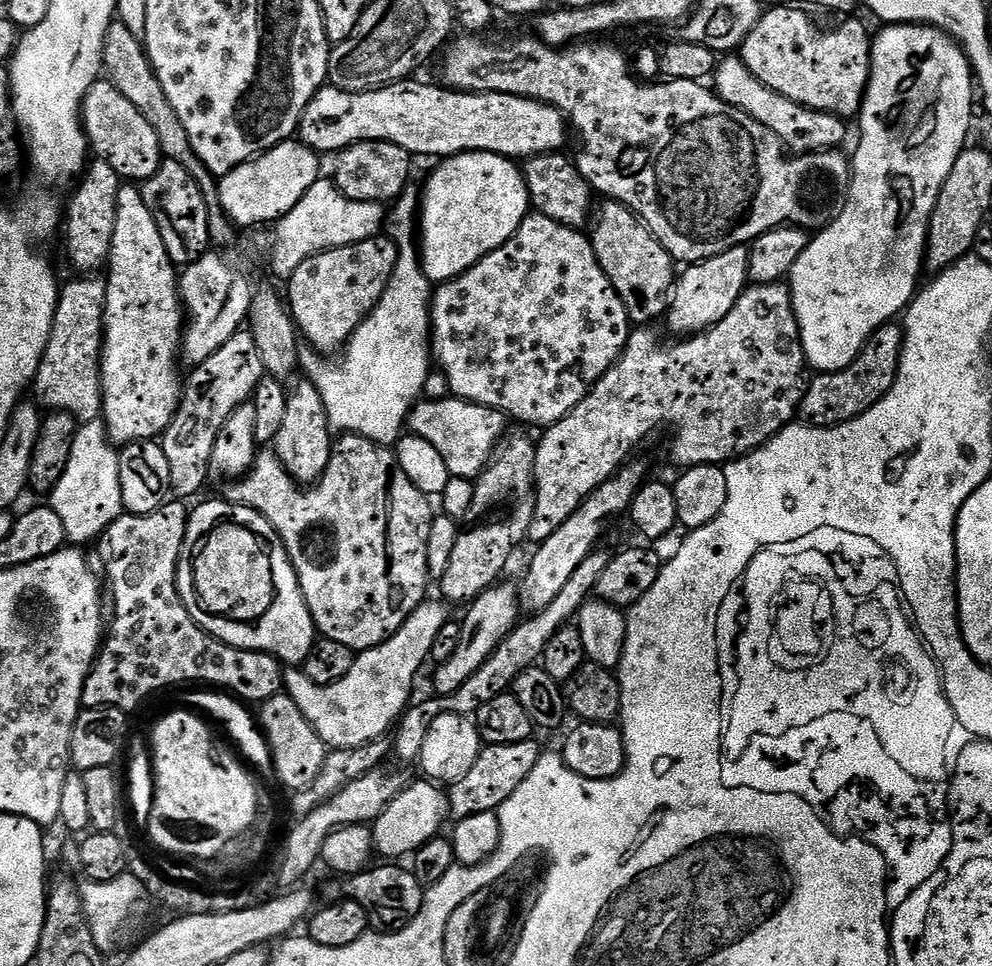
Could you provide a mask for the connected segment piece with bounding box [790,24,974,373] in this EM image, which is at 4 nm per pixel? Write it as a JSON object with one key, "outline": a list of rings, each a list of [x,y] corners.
{"outline":[[[889,24],[887,26],[881,27],[880,33],[875,33],[874,39],[872,41],[872,65],[870,66],[870,72],[868,74],[868,88],[864,91],[864,102],[860,105],[860,110],[858,113],[858,121],[860,120],[860,141],[856,144],[856,153],[851,153],[850,156],[850,179],[848,182],[848,187],[846,189],[846,195],[848,195],[848,201],[839,208],[832,219],[829,219],[827,223],[823,225],[809,239],[806,250],[802,250],[802,254],[798,258],[798,262],[794,262],[790,273],[790,291],[792,293],[792,309],[796,315],[796,321],[798,322],[798,330],[800,331],[800,345],[804,348],[804,356],[808,359],[809,369],[815,370],[817,373],[822,372],[840,372],[846,366],[850,366],[850,362],[854,362],[854,358],[858,358],[858,354],[863,350],[865,342],[874,334],[874,330],[878,330],[883,324],[895,321],[897,317],[901,315],[907,309],[908,305],[911,304],[913,296],[916,295],[918,291],[918,285],[921,283],[920,280],[920,267],[923,269],[926,264],[926,245],[928,242],[928,223],[932,217],[932,211],[934,206],[938,202],[938,194],[942,190],[942,186],[946,182],[946,178],[950,174],[950,170],[954,170],[954,162],[959,158],[960,153],[964,151],[966,145],[969,143],[968,131],[972,128],[972,92],[974,96],[974,73],[972,71],[972,66],[968,62],[968,56],[965,55],[963,48],[948,35],[947,32],[941,30],[941,28],[931,28],[929,24]]]}

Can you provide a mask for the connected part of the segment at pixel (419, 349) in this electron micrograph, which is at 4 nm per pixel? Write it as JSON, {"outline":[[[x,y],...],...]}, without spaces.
{"outline":[[[409,186],[402,190],[400,196],[391,201],[387,209],[386,235],[398,250],[398,262],[394,262],[392,277],[382,298],[376,303],[368,318],[361,322],[358,330],[354,330],[346,345],[346,351],[339,357],[341,360],[337,364],[331,364],[328,361],[331,359],[321,358],[316,354],[305,355],[302,360],[307,379],[311,380],[318,394],[322,394],[322,402],[326,402],[328,424],[333,433],[361,436],[381,446],[395,445],[402,436],[408,423],[408,413],[411,412],[413,404],[421,399],[424,383],[430,371],[430,329],[434,285],[420,264],[418,213],[421,199],[421,189]]]}

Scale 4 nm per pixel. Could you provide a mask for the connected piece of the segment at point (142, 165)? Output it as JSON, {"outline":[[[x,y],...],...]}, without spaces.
{"outline":[[[107,78],[97,80],[84,96],[82,123],[88,136],[89,149],[99,159],[110,162],[121,181],[149,180],[166,159],[158,142],[158,134],[154,134],[154,126],[150,126],[150,122],[142,118],[138,106],[134,106],[134,102],[129,102]]]}

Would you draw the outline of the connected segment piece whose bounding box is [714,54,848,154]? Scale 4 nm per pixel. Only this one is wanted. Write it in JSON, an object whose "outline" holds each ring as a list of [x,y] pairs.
{"outline":[[[732,54],[717,63],[714,73],[714,91],[727,104],[750,114],[762,126],[766,126],[778,137],[785,149],[792,154],[805,152],[823,152],[836,150],[841,147],[848,128],[839,116],[832,116],[829,112],[816,112],[813,108],[804,108],[790,98],[770,90],[745,66],[739,55]]]}

